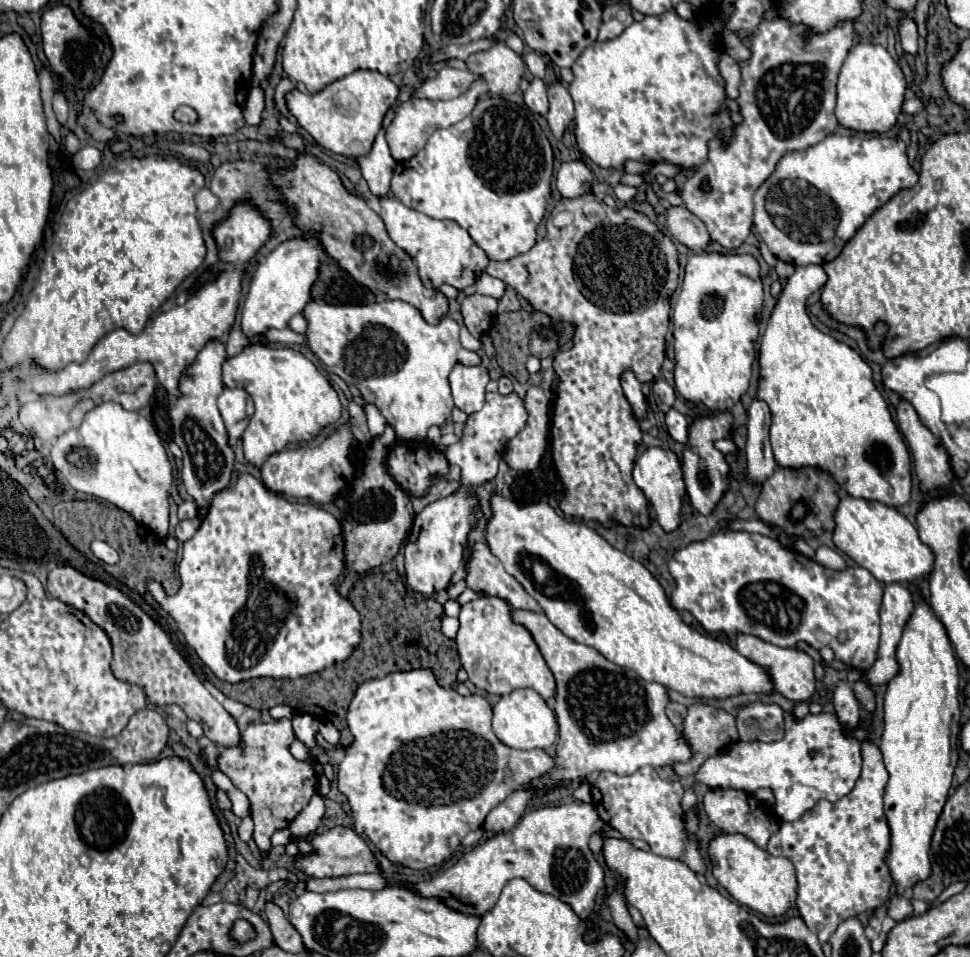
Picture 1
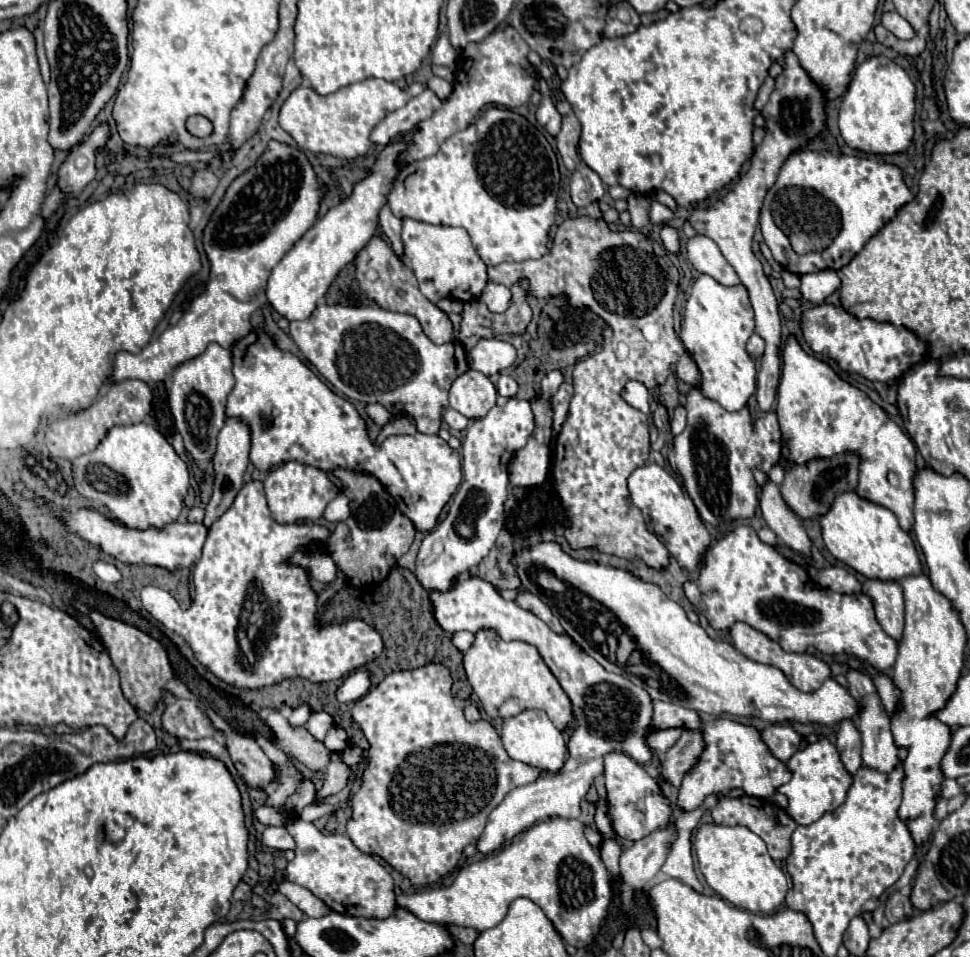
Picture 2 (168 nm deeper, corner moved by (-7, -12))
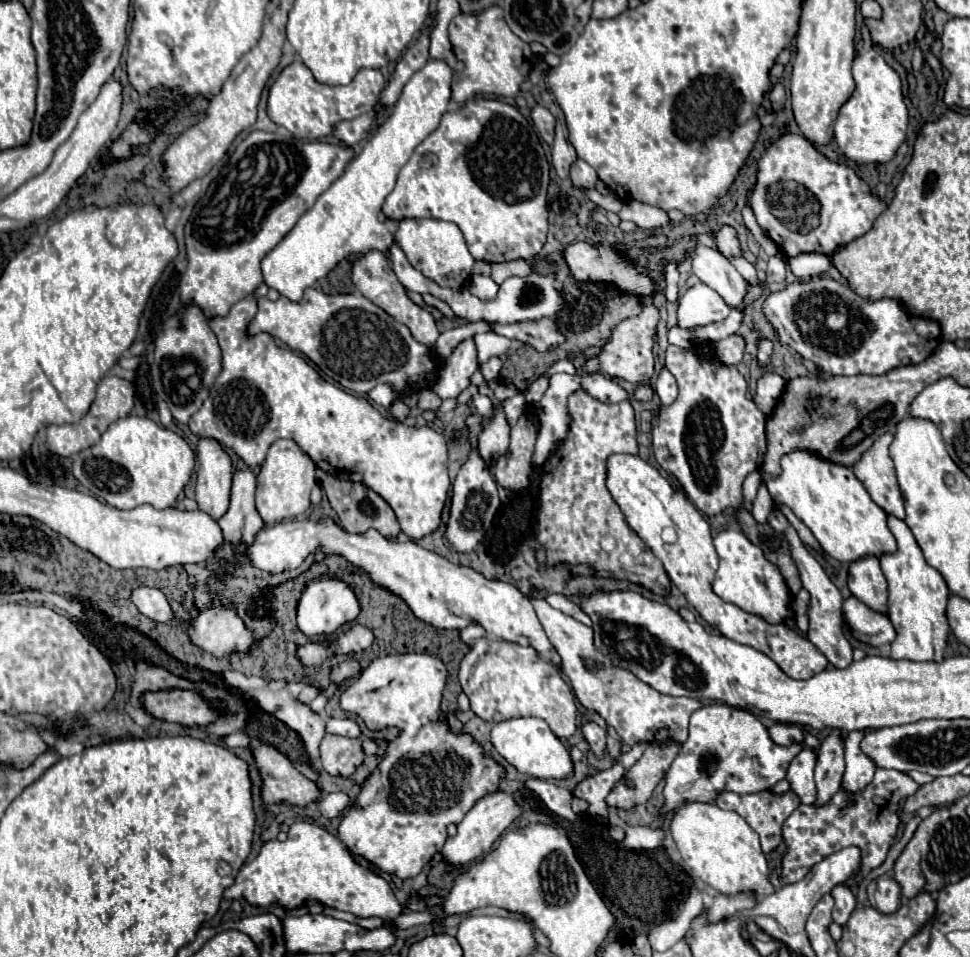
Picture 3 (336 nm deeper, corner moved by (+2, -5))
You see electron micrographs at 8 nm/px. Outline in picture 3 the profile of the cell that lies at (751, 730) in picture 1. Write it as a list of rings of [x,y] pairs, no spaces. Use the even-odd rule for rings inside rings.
[[[774,723],[772,727],[768,727],[768,733],[770,733],[772,741],[778,743],[778,745],[802,743],[802,739],[804,739],[800,727],[798,725],[790,725],[790,723]]]

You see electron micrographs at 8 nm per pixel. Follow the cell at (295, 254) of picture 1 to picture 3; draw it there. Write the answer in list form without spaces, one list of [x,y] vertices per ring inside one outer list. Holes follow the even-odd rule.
[[[430,59],[420,71],[416,71],[410,77],[410,81],[404,85],[402,95],[400,95],[400,99],[398,99],[398,103],[394,107],[394,113],[366,141],[360,155],[356,155],[348,163],[342,177],[338,177],[330,185],[330,189],[324,191],[318,197],[314,207],[310,211],[306,211],[298,219],[294,229],[264,257],[262,275],[264,275],[264,283],[270,289],[276,289],[280,295],[288,297],[290,301],[300,301],[304,291],[308,287],[312,287],[318,279],[326,277],[344,257],[348,257],[352,253],[366,253],[370,249],[388,251],[388,245],[392,245],[392,241],[394,241],[396,223],[394,221],[388,221],[388,225],[380,223],[378,221],[378,211],[380,211],[386,195],[394,189],[396,175],[402,169],[402,165],[408,161],[408,157],[412,155],[416,145],[420,145],[436,129],[436,125],[440,123],[440,117],[446,113],[448,103],[450,103],[450,83],[452,83],[452,69],[446,63],[434,61],[434,59]]]

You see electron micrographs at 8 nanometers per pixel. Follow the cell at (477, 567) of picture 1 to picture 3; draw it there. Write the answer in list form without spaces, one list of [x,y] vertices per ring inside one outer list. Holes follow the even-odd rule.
[[[530,597],[532,607],[556,647],[556,651],[562,657],[564,675],[570,681],[578,701],[598,711],[610,727],[616,729],[616,733],[622,739],[622,751],[628,751],[638,741],[650,741],[650,743],[664,743],[668,739],[684,743],[688,739],[688,721],[690,715],[702,707],[700,701],[690,697],[668,697],[662,693],[656,693],[650,685],[644,685],[638,677],[624,669],[616,669],[608,657],[604,657],[592,641],[592,629],[578,623],[574,617],[550,607],[544,599]]]

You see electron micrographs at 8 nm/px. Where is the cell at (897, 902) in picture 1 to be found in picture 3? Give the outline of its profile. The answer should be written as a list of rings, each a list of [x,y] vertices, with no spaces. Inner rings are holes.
[[[888,875],[873,880],[867,886],[867,896],[870,905],[880,913],[896,913],[900,907],[900,885]]]

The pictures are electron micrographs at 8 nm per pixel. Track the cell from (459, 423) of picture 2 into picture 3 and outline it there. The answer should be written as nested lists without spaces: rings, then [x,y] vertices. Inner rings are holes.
[[[424,389],[424,391],[420,391],[418,409],[422,409],[422,411],[426,411],[426,409],[436,411],[440,405],[442,405],[442,399],[440,399],[432,389]]]

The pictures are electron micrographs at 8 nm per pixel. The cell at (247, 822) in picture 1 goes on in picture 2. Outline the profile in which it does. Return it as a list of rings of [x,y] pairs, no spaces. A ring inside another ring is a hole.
[[[269,826],[263,832],[263,844],[267,847],[282,851],[294,850],[296,847],[294,839],[284,826]]]

